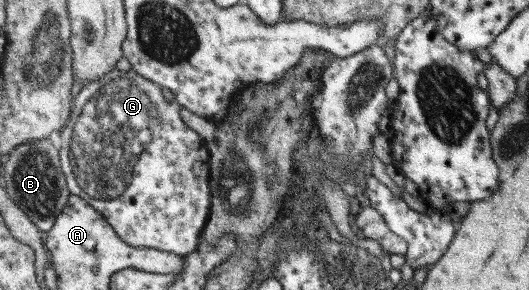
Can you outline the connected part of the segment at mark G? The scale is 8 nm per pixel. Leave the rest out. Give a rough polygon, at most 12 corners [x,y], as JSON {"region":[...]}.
{"region":[[132,66],[81,88],[67,188],[120,238],[187,256],[207,141]]}

